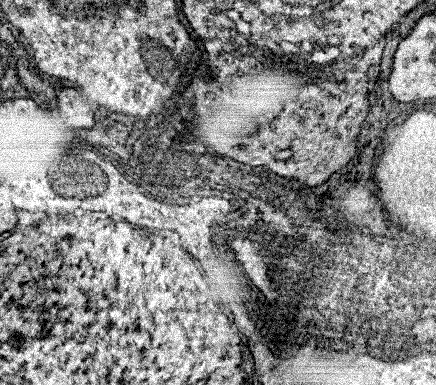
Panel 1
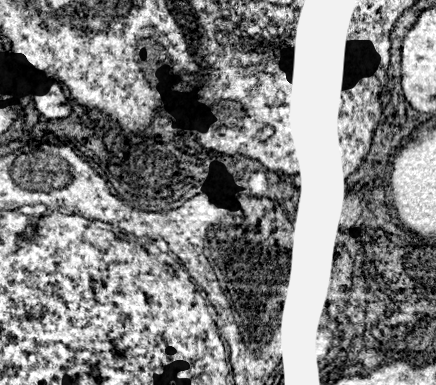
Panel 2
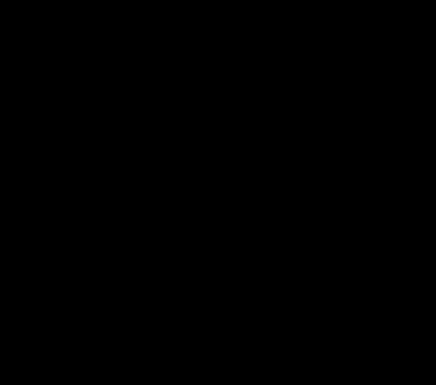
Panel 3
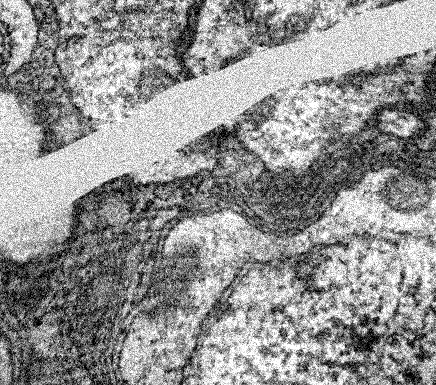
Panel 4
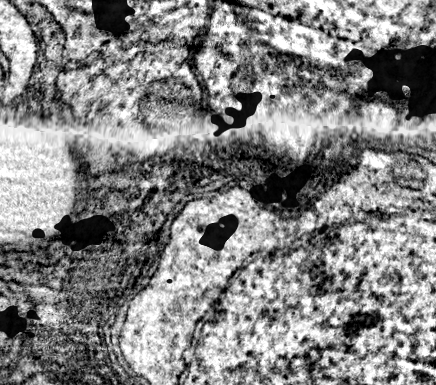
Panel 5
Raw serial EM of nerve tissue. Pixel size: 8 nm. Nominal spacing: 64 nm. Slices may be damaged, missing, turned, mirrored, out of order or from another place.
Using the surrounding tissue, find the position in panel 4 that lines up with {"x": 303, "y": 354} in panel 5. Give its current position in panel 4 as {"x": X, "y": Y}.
{"x": 301, "y": 362}

